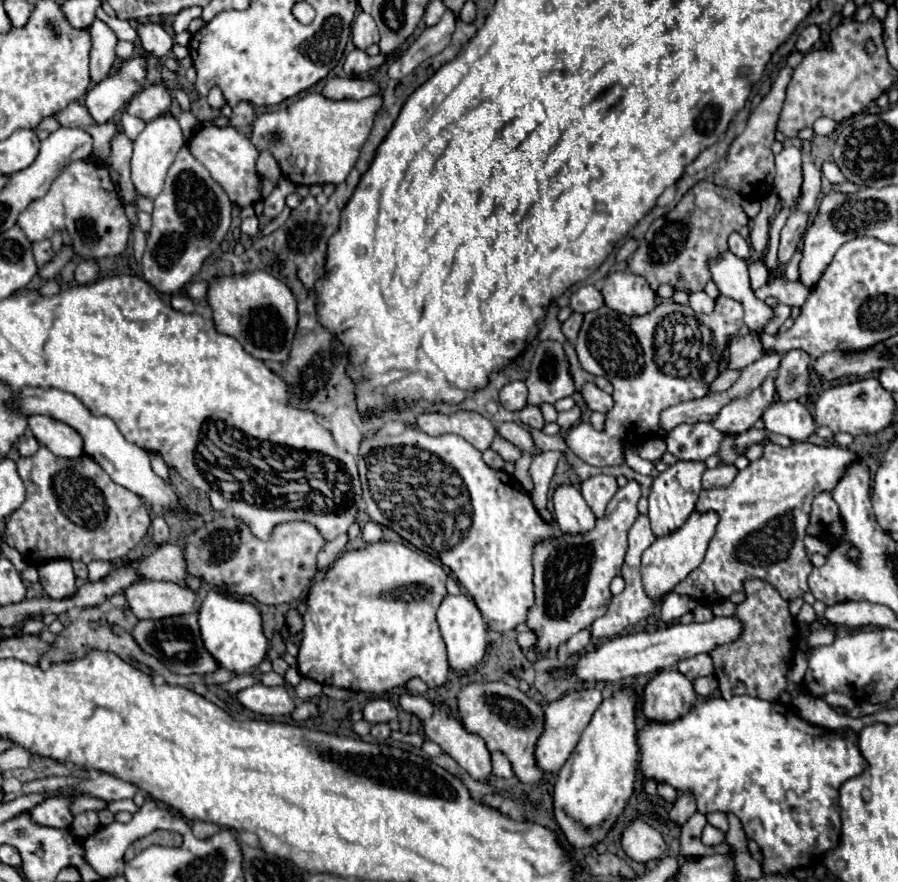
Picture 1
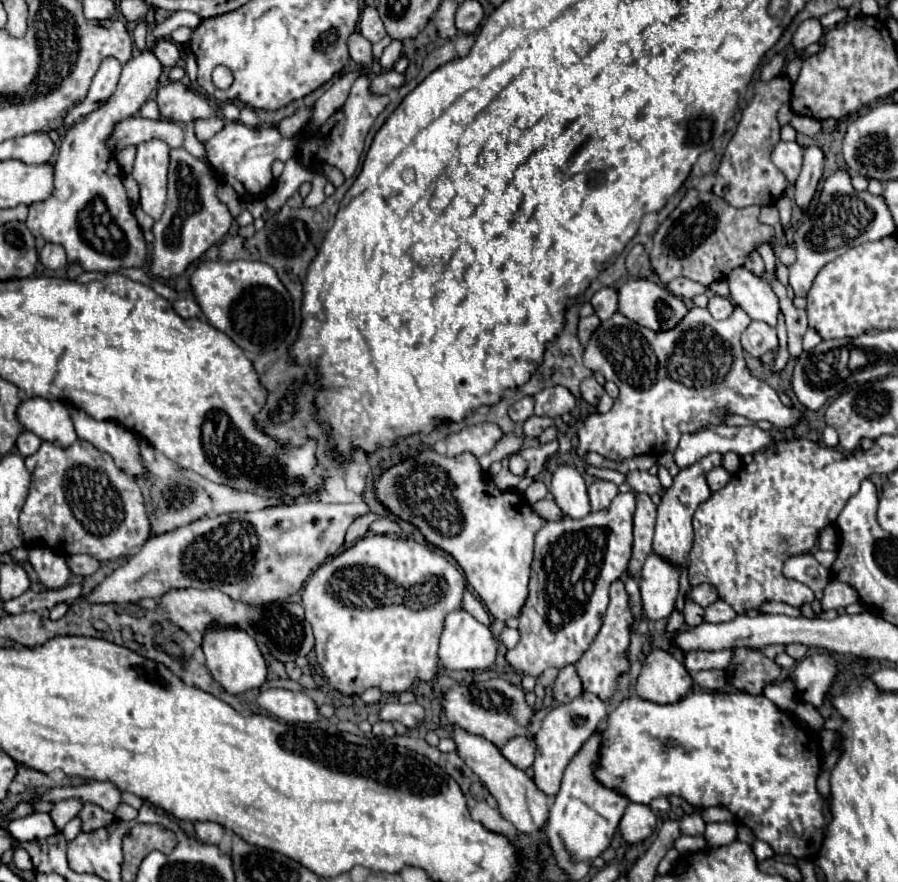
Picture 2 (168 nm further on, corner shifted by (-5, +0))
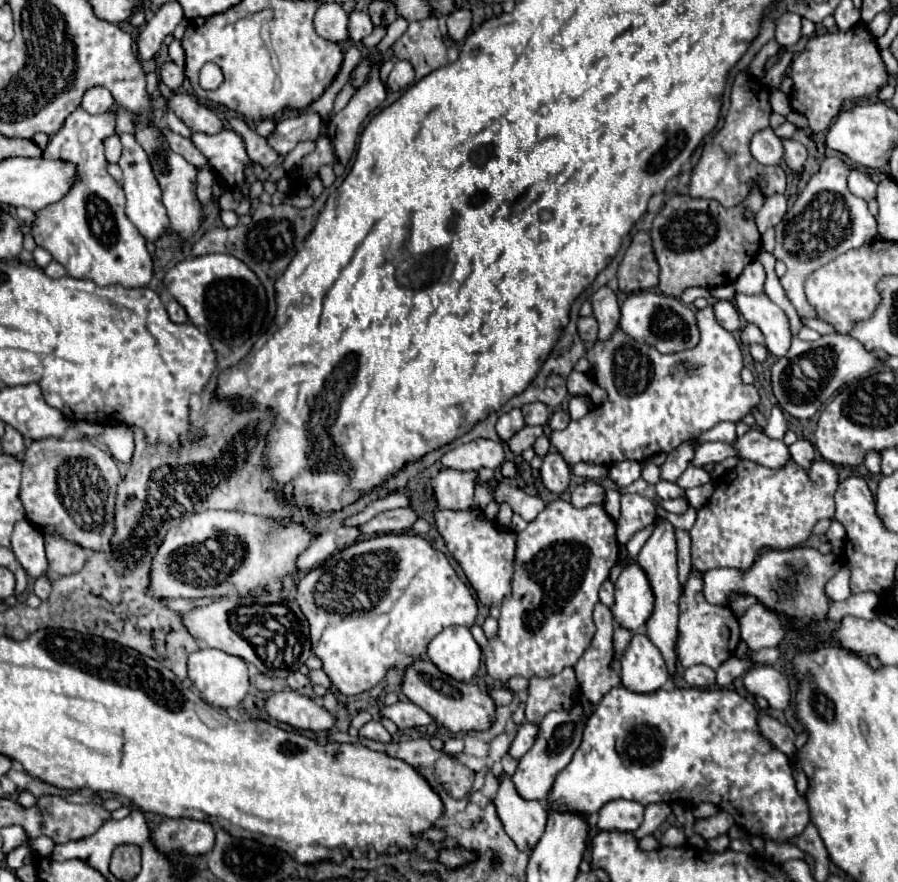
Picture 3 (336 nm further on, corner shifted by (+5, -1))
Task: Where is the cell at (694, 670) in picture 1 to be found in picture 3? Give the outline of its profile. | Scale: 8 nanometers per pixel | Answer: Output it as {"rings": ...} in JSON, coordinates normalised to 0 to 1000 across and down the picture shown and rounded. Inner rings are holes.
{"rings":[[[769,649],[758,683],[756,683],[756,728],[754,728],[754,746],[765,755],[785,753],[798,760],[807,748],[812,748],[818,741],[818,735],[823,730],[823,705],[814,689],[810,687],[794,687],[783,678],[781,671],[781,651]],[[816,728],[816,732],[814,732]]]}

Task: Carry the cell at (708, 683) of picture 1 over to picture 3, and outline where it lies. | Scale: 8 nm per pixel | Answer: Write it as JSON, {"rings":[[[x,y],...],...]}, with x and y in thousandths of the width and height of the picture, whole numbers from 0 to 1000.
{"rings":[[[769,755],[763,760],[763,773],[776,780],[792,780],[796,778],[796,760],[790,755]]]}

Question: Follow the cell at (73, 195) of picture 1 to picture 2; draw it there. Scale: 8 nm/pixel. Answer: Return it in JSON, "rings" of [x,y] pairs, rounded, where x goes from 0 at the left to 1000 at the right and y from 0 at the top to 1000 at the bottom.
{"rings":[[[164,53],[137,74],[130,103],[121,115],[86,137],[70,155],[61,183],[61,219],[57,226],[32,235],[30,255],[39,269],[63,276],[72,282],[79,298],[88,298],[95,307],[128,310],[133,305],[157,305],[164,298],[164,276],[159,262],[146,239],[144,223],[135,207],[135,189],[119,167],[128,142],[155,128],[157,119],[175,101],[182,74]]]}

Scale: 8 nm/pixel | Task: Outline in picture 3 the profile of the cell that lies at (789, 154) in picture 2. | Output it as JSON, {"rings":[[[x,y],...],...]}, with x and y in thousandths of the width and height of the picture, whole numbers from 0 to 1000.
{"rings":[[[852,145],[839,154],[836,175],[845,186],[865,188],[872,184],[872,159],[859,145]]]}

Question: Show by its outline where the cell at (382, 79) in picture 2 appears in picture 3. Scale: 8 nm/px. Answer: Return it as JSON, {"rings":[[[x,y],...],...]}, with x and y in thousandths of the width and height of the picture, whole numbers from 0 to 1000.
{"rings":[[[442,68],[440,77],[433,84],[433,100],[438,104],[442,104],[447,100],[453,100],[455,95],[460,95],[460,88],[462,88],[460,75],[453,68]]]}

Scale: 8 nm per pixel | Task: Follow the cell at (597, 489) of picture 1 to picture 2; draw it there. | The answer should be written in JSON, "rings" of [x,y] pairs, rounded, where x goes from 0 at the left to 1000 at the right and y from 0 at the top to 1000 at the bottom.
{"rings":[[[665,543],[658,548],[656,552],[656,573],[658,573],[658,579],[669,579],[669,577],[676,577],[678,570],[683,568],[683,563],[687,561],[687,550],[680,548],[680,545],[671,545],[671,543]]]}

